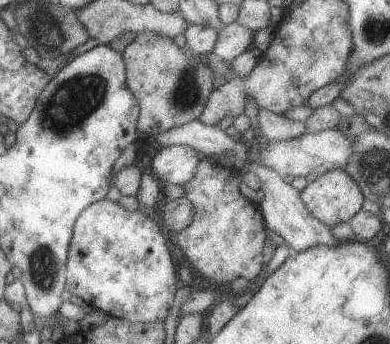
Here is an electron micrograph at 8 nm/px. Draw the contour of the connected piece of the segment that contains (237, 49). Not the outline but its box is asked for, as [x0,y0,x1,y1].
[214,22,254,62]

